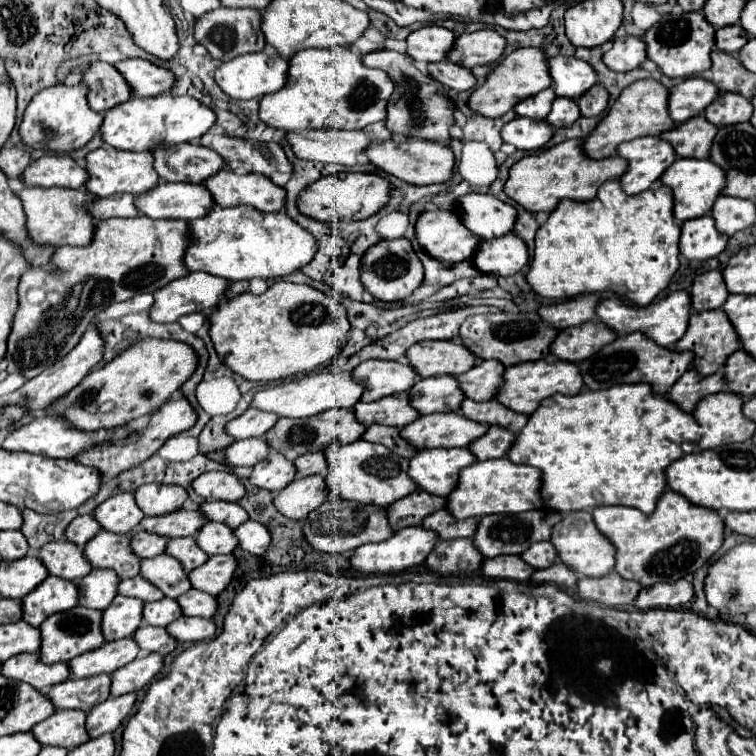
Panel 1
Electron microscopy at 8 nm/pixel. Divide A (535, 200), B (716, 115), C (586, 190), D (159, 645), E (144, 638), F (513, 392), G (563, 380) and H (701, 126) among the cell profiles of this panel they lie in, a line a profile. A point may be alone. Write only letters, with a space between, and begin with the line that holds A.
A C
B
D E
F G
H

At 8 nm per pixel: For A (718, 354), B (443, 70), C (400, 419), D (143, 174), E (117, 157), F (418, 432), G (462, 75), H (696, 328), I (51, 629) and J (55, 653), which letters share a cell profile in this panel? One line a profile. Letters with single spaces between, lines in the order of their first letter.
A H
B G
C
D E
F
I J

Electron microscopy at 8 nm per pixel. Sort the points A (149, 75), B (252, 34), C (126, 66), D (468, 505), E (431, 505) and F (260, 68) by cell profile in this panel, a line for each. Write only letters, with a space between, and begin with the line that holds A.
A C
B
D
E
F

